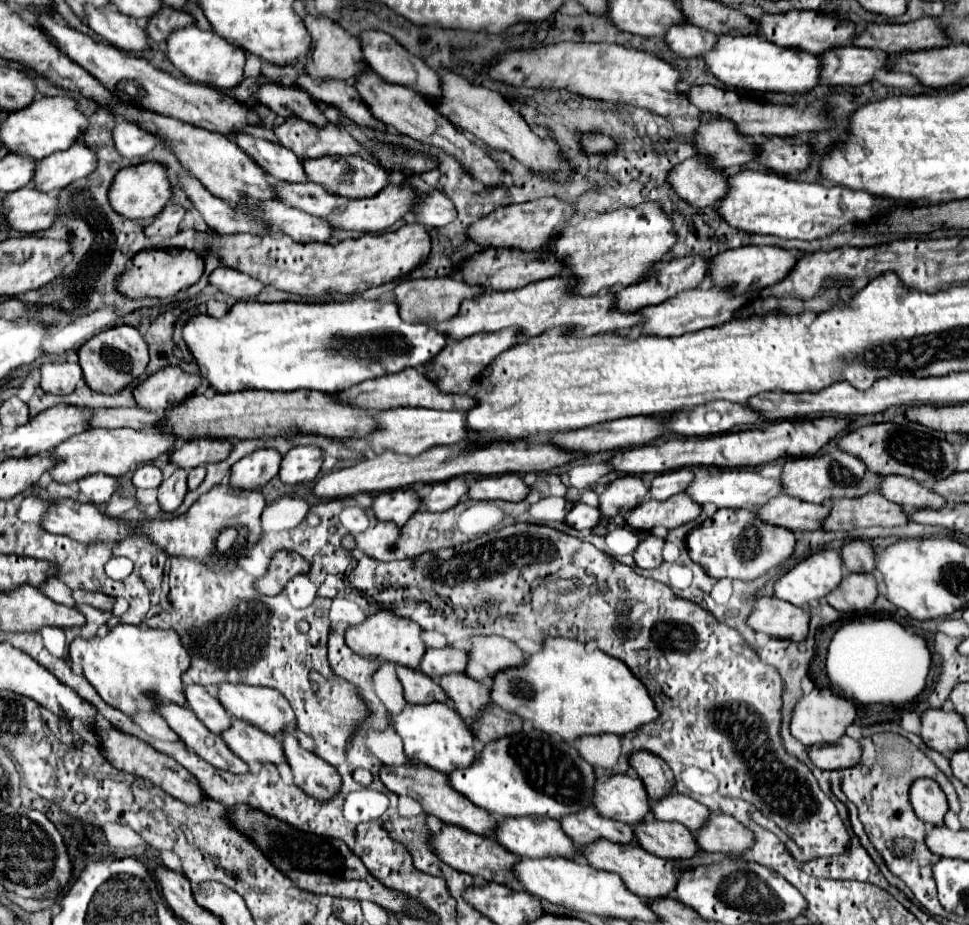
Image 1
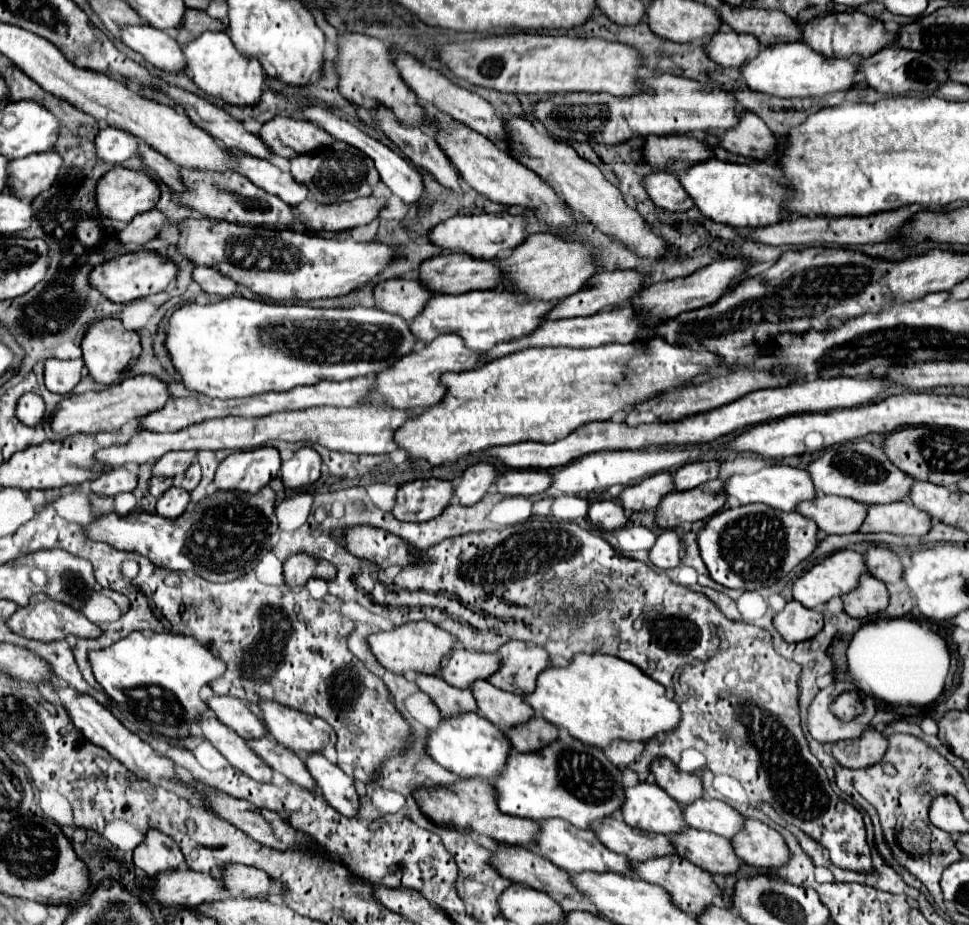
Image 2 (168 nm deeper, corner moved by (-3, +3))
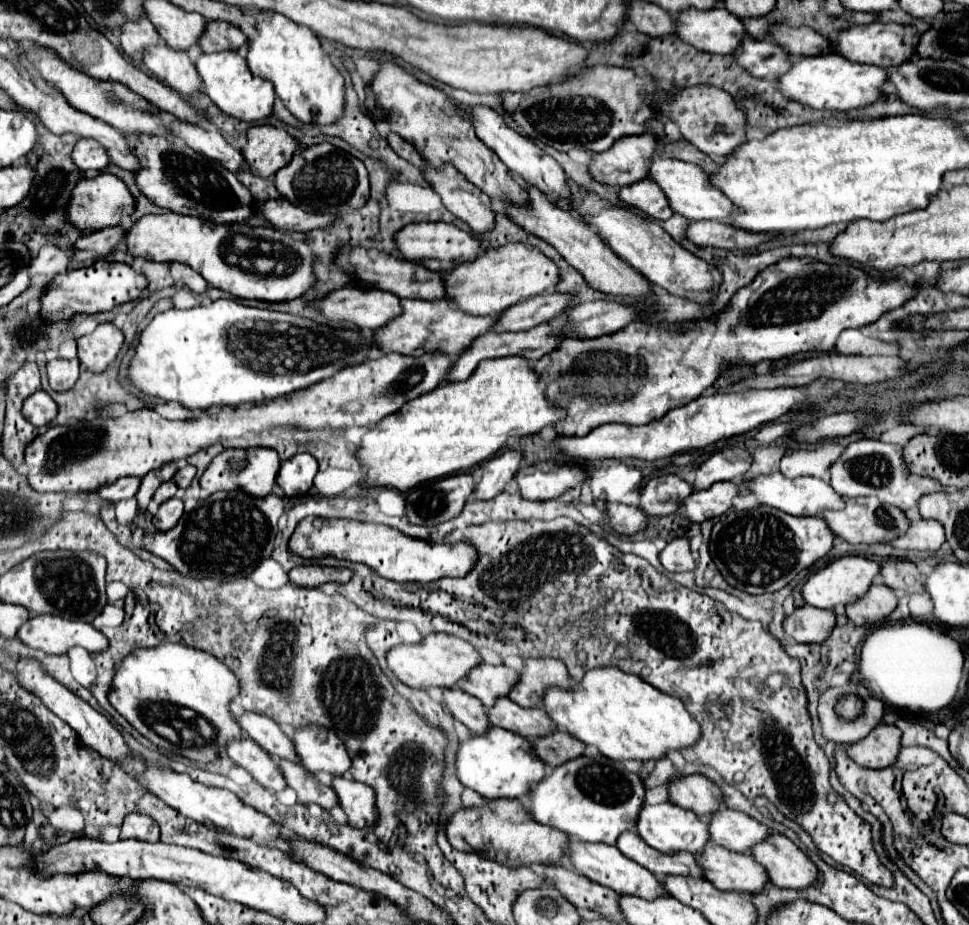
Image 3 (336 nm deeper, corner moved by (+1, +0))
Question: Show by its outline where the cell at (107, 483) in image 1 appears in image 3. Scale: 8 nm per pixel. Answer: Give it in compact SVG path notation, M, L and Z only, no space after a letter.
M121 477L121 479L117 479L117 481L111 483L111 485L103 485L97 493L99 493L101 499L117 503L117 501L121 501L121 499L135 497L135 493L137 493L137 489L139 489L139 483L141 483L139 477Z

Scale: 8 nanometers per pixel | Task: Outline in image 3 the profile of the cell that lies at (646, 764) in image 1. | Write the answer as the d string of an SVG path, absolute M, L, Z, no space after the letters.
M685 775L669 781L669 801L697 815L709 815L721 805L721 791L705 775Z

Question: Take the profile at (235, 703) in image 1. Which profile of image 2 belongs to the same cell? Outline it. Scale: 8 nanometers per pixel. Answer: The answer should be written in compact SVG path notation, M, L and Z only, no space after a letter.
M261 702L263 722L267 724L269 734L283 744L285 748L299 754L319 754L323 746L331 740L335 746L337 736L335 730L317 716L307 716L299 710L279 706L277 702Z

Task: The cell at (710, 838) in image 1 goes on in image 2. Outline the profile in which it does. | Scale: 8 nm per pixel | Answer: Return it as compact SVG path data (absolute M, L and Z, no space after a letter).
M747 820L743 834L731 842L739 858L755 868L781 868L791 858L783 836L759 820Z

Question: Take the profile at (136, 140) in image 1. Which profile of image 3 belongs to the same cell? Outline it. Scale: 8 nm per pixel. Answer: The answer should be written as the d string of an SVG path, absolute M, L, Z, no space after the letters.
M79 139L73 149L73 161L83 171L103 171L111 159L107 157L107 151L103 145L91 139Z

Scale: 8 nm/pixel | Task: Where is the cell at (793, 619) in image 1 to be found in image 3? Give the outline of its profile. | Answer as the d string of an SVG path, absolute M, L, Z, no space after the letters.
M797 607L783 619L783 631L797 643L823 643L835 627L835 613L817 607Z

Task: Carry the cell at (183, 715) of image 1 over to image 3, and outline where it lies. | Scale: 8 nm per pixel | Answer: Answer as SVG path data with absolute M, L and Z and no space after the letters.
M231 739L225 745L225 753L233 763L243 767L253 775L257 783L261 783L269 791L281 791L285 787L285 779L279 773L277 763L269 757L267 751L263 751L253 739Z

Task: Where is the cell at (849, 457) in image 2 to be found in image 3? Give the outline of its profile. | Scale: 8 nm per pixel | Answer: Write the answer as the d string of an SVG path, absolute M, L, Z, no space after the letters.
M859 439L845 447L841 457L831 465L831 487L843 497L877 497L887 505L909 511L917 505L919 497L941 491L943 487L927 477L917 477L907 471L899 445L887 445L879 439Z

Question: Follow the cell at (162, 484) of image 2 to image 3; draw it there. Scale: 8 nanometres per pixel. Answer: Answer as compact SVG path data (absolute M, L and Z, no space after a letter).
M167 481L167 483L163 483L163 485L155 491L153 501L155 501L155 503L163 503L163 501L171 499L175 493L177 493L177 485L175 485L173 481Z

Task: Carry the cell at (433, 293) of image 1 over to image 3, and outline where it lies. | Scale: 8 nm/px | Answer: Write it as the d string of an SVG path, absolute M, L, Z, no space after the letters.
M349 285L343 289L337 289L329 293L325 299L313 303L313 307L321 309L321 313L333 321L349 321L357 327L369 327L369 329L381 329L387 325L393 317L401 315L401 299L395 297L389 291L375 289L375 287L361 287L361 285Z

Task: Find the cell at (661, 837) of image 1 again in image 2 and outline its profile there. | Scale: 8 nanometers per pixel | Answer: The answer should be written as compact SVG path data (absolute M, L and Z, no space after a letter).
M691 828L689 832L673 836L671 842L675 842L677 854L681 858L697 864L711 874L729 876L735 874L743 864L743 860L735 854L731 840L711 832Z

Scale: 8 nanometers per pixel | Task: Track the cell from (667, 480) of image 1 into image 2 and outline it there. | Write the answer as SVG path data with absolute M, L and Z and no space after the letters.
M719 460L685 464L675 472L675 486L677 490L691 490L693 486L715 480L719 476L719 468L721 468Z

